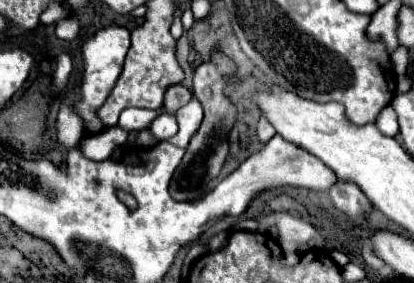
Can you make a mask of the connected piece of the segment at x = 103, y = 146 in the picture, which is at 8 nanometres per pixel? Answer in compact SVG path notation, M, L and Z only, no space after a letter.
M115 126L115 128L109 128L105 132L99 132L95 136L85 136L79 144L79 150L85 158L99 162L99 160L107 160L111 156L111 152L117 146L127 144L127 140L129 140L129 132Z

